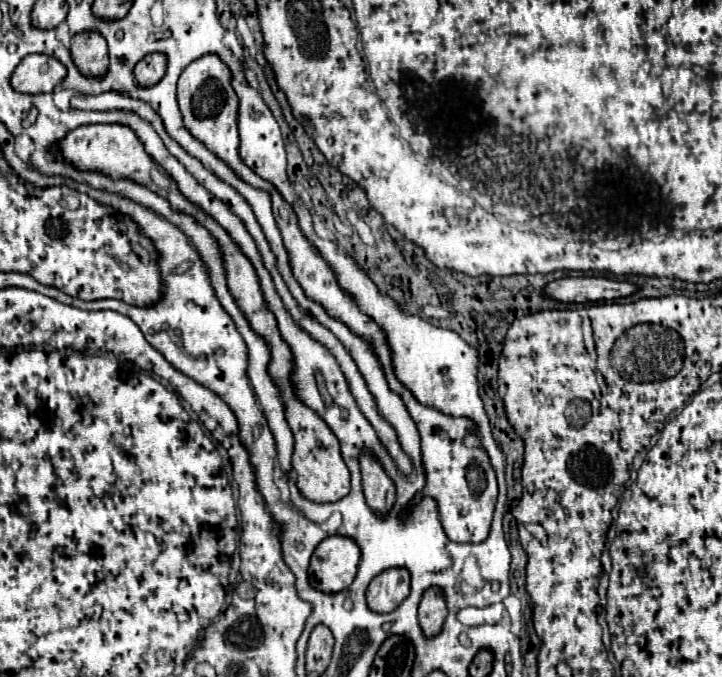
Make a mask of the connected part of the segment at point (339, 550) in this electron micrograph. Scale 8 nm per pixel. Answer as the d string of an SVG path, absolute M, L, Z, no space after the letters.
M328 536L318 544L310 560L310 580L312 586L326 594L336 594L346 590L358 570L360 548L354 540L346 536Z

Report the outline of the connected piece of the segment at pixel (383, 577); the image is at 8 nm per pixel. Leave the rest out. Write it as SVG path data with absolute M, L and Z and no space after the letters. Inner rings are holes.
M390 568L378 574L368 590L366 590L366 602L372 612L384 614L396 610L402 600L410 594L410 574L404 568Z

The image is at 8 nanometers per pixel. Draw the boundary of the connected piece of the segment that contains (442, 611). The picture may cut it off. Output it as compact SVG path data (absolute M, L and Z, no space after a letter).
M430 588L424 592L424 598L420 602L418 608L418 620L420 620L420 628L424 632L426 638L432 638L436 634L440 634L444 620L446 620L446 600L440 588Z

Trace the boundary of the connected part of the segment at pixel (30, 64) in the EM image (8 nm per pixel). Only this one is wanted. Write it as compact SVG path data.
M32 54L26 56L10 76L10 84L20 94L52 92L66 76L66 68L52 56Z

